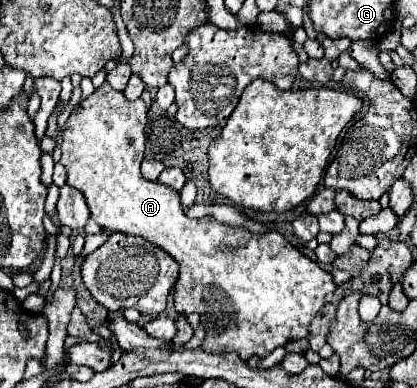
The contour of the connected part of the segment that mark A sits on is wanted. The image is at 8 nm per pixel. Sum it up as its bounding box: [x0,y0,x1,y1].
[60,82,338,360]

